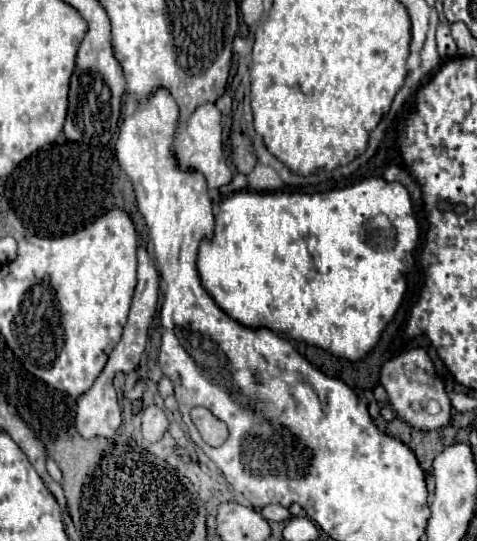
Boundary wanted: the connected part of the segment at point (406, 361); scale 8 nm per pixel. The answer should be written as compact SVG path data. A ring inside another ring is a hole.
M422 348L404 350L396 358L388 360L380 370L380 384L386 388L388 400L390 400L390 406L394 408L394 412L402 420L412 424L414 428L418 428L418 430L438 430L438 428L444 428L450 422L450 400L444 392L442 378L438 378L428 354ZM428 400L438 400L438 404L442 408L438 416L430 416L426 412Z

